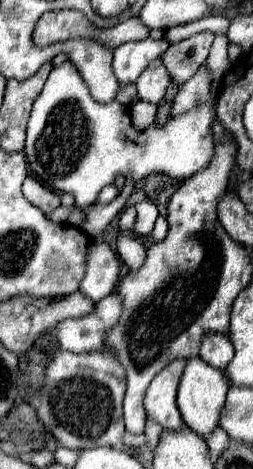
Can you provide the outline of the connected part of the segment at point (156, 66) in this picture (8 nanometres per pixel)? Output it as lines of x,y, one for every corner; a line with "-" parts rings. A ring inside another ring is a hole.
160,57
146,67
146,71
140,75
136,85
138,85
140,99
150,101
150,103
160,103
160,99
164,97
164,93
170,85
170,75

